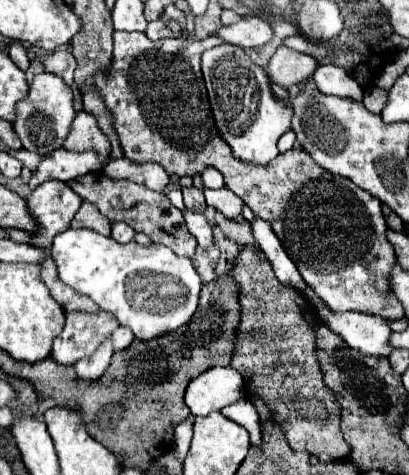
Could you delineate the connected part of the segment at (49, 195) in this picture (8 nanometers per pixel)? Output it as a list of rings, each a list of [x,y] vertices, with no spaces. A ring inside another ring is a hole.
[[[44,181],[28,197],[26,205],[32,219],[38,223],[36,231],[30,233],[30,245],[44,251],[52,249],[52,239],[62,231],[70,229],[70,221],[78,211],[82,199],[66,187],[62,181]]]

